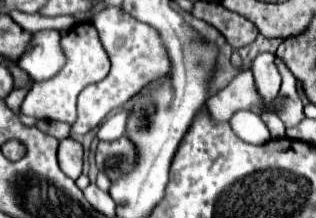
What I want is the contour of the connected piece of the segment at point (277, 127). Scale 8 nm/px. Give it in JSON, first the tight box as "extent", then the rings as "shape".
{"extent":[262,112,286,138],"shape":[[[266,112],[266,114],[262,116],[262,120],[266,122],[266,126],[268,126],[272,138],[284,138],[284,136],[286,136],[286,128],[284,128],[282,120],[274,116],[274,112]]]}

